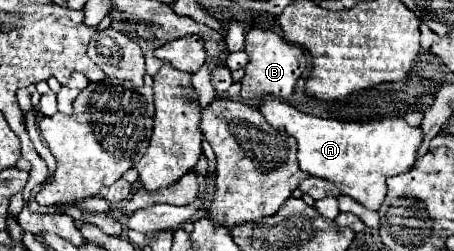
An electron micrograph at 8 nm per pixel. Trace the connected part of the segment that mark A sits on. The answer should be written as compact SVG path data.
M266 95L262 99L264 99L264 103L260 105L260 111L262 111L264 119L274 127L286 129L286 133L298 141L300 169L314 175L314 177L322 177L322 179L332 181L344 195L350 195L352 199L356 199L358 203L362 203L364 207L374 209L374 211L380 209L380 205L386 197L386 179L414 167L416 153L424 141L422 129L408 125L402 117L392 117L392 119L384 117L384 119L372 119L366 123L342 123L336 119L320 119L314 115L306 115L306 113L278 101L278 99L272 99L270 95Z

